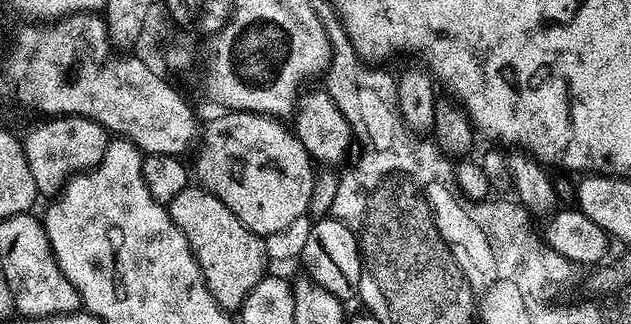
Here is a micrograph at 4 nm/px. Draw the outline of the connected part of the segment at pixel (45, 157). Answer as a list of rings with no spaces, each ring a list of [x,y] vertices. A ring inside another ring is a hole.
[[[53,116],[48,120],[41,120],[37,127],[30,132],[29,135],[24,135],[23,145],[25,155],[27,156],[27,164],[31,164],[31,176],[35,176],[35,188],[38,195],[56,196],[65,188],[65,183],[73,177],[74,174],[82,173],[86,170],[92,170],[103,160],[105,149],[108,148],[111,141],[109,131],[95,120],[90,118],[78,118],[76,116]]]

